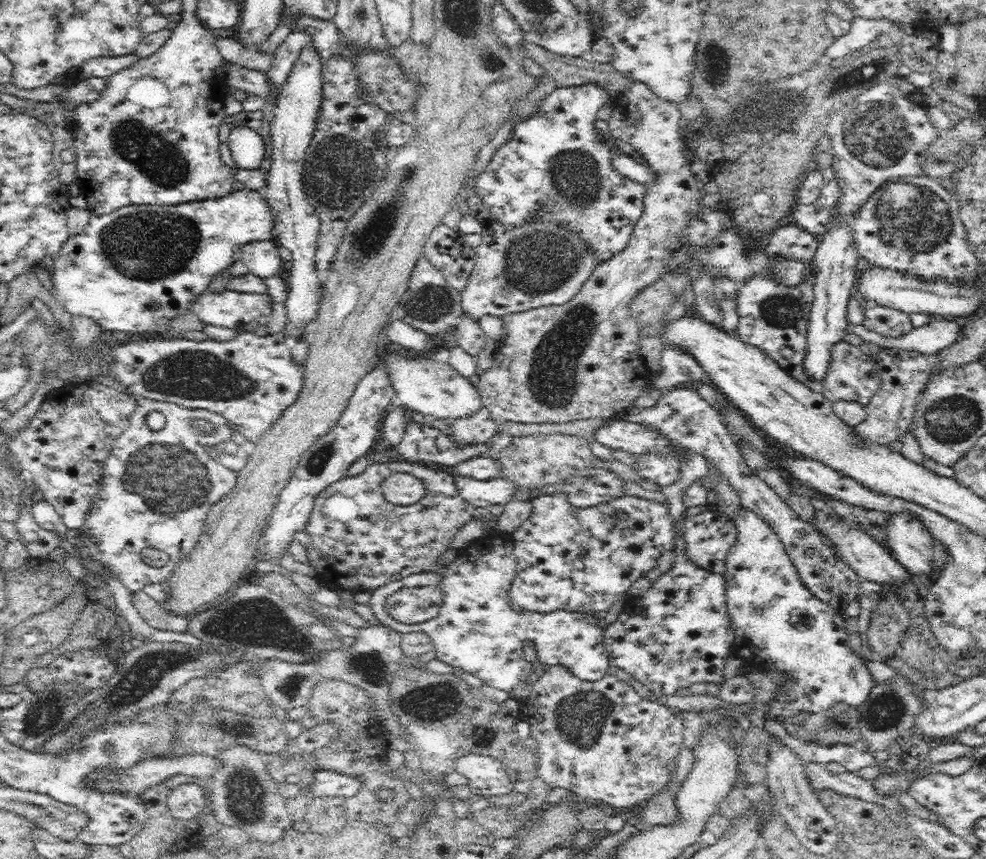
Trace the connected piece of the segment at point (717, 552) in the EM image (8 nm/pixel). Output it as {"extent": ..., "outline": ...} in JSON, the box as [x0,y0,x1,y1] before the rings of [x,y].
{"extent":[681,508,738,576],"outline":[[[708,508],[700,514],[686,517],[681,522],[685,555],[690,562],[722,576],[726,568],[726,557],[737,539],[738,529],[734,520],[728,520],[720,510]]]}

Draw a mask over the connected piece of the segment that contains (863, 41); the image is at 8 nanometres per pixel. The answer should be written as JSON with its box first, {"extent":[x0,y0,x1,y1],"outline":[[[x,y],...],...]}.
{"extent":[822,16,908,62],"outline":[[[855,16],[850,22],[848,32],[838,39],[835,38],[834,42],[824,50],[822,60],[827,62],[834,59],[842,60],[846,54],[856,54],[866,50],[868,43],[872,42],[872,40],[876,40],[876,36],[878,36],[878,34],[886,33],[888,36],[892,36],[892,38],[897,39],[903,32],[908,31],[903,31],[903,29],[898,26],[898,23],[895,23],[894,21],[890,21],[888,19],[865,19]]]}

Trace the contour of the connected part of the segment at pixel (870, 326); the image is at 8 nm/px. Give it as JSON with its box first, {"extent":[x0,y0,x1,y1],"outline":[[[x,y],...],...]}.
{"extent":[863,304,913,338],"outline":[[[869,304],[864,310],[863,325],[868,330],[882,336],[898,338],[898,336],[908,334],[913,329],[908,313],[877,304]]]}

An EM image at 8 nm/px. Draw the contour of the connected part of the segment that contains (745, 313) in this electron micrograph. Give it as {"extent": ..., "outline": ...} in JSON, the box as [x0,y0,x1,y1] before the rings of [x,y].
{"extent":[736,272,815,387],"outline":[[[766,272],[748,278],[736,296],[739,339],[766,351],[783,371],[809,387],[813,387],[815,383],[804,369],[804,356],[806,356],[807,322],[814,303],[813,286],[813,279],[809,274],[802,283],[786,286]]]}

